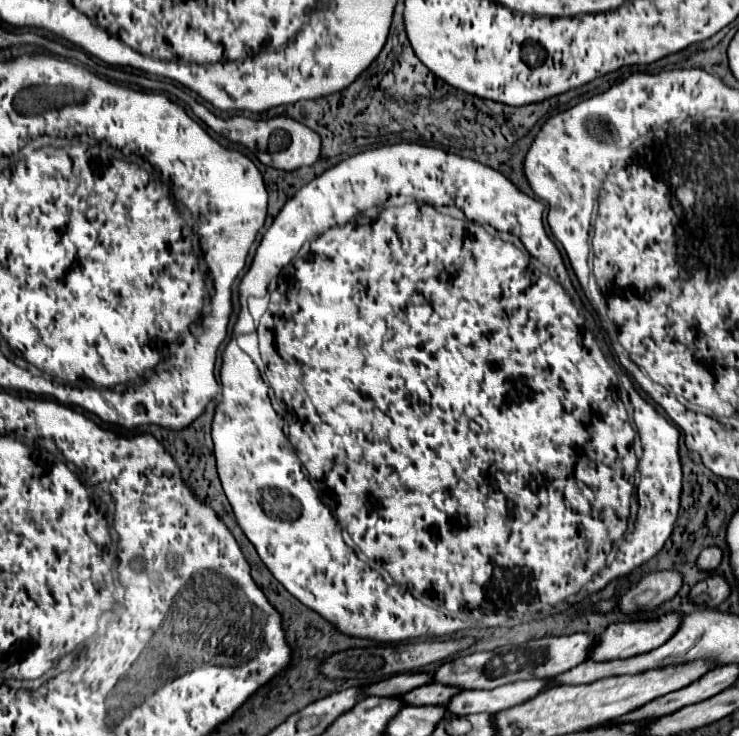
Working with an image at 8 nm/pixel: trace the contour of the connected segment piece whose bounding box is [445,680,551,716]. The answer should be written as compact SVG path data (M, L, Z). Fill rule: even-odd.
M525 680L525 682L505 684L493 690L461 690L445 704L445 714L447 716L467 716L477 712L493 714L517 706L537 696L549 686L551 684L547 680Z

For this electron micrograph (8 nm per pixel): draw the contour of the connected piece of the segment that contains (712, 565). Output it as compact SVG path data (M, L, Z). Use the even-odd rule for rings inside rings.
M709 546L709 548L705 548L705 550L699 554L699 558L697 558L697 568L699 568L701 572L713 572L713 570L719 566L719 562L721 562L721 550L715 548L715 546Z

